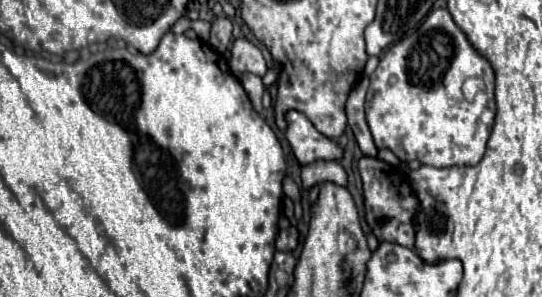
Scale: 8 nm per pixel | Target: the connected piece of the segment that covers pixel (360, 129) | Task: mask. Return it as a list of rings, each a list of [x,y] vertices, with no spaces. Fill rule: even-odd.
[[[365,77],[357,83],[357,87],[351,89],[345,113],[347,113],[347,123],[355,133],[355,139],[361,147],[361,152],[365,156],[377,157],[378,149],[373,141],[369,125],[365,116],[366,94],[369,86],[369,78]]]

